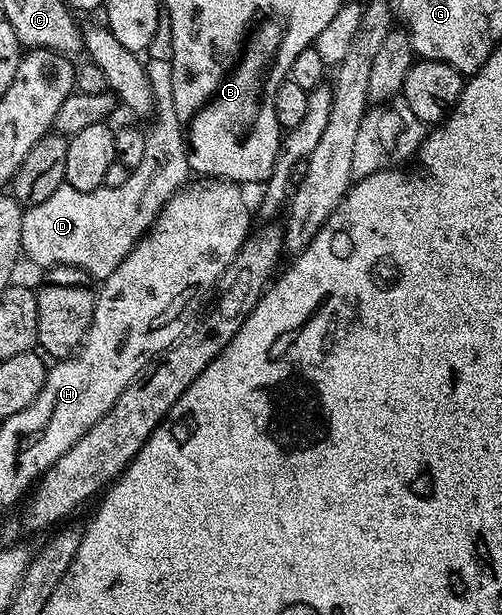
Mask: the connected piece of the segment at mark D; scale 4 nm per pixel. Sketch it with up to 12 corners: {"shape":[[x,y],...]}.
{"shape":[[166,56],[144,156],[121,187],[24,208],[22,252],[102,279],[188,182]]}

